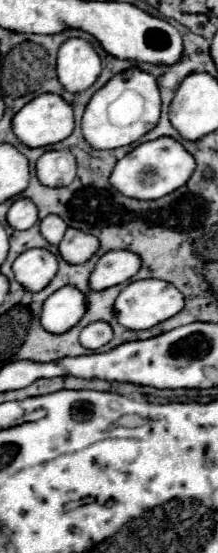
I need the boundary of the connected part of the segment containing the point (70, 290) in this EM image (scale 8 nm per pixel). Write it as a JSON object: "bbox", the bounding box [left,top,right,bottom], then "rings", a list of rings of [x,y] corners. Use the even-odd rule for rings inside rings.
{"bbox":[41,287,87,333],"rings":[[[63,287],[55,291],[41,309],[41,327],[49,333],[65,333],[79,323],[87,309],[87,301],[77,287]]]}

